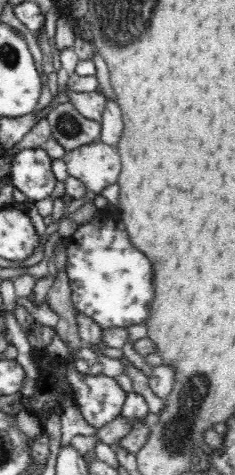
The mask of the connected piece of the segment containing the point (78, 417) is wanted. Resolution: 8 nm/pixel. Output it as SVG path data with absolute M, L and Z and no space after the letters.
M63 391L63 412L60 416L61 439L59 451L69 446L71 439L76 435L92 435L97 429L86 423L79 408L76 406L71 391Z

